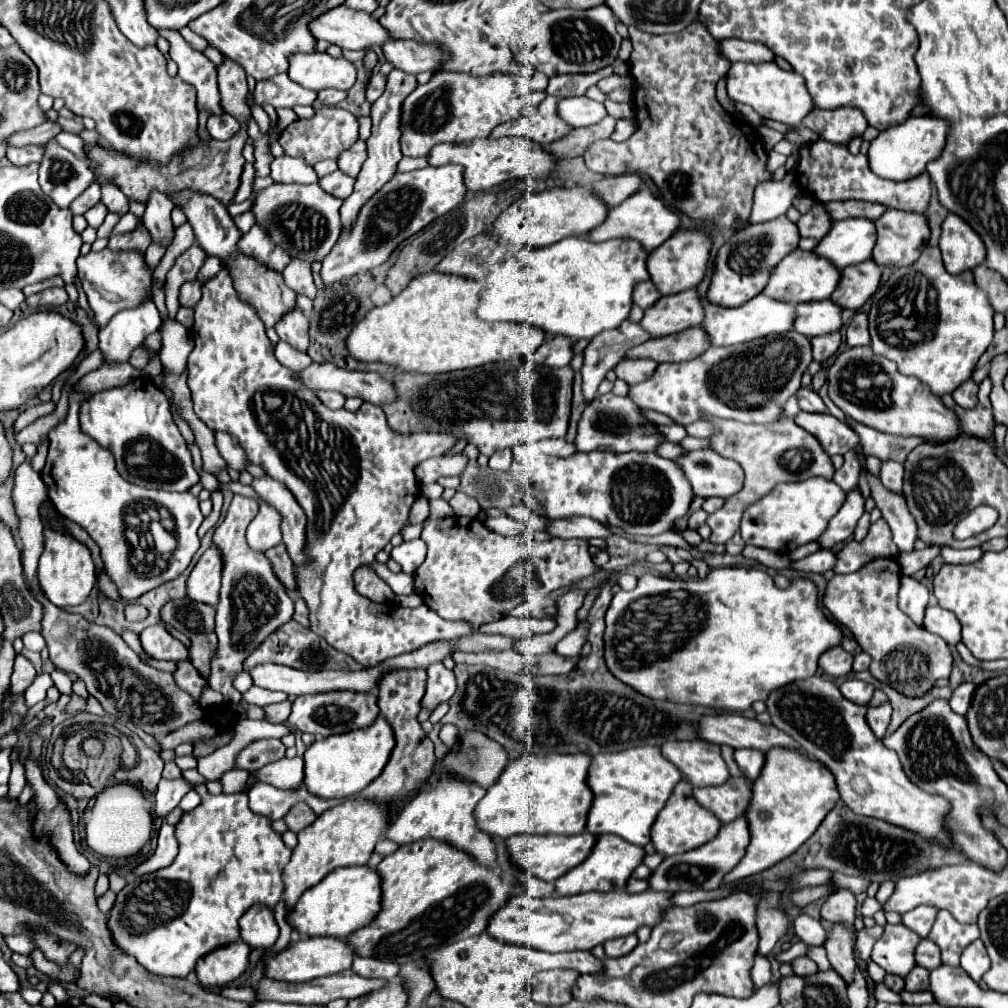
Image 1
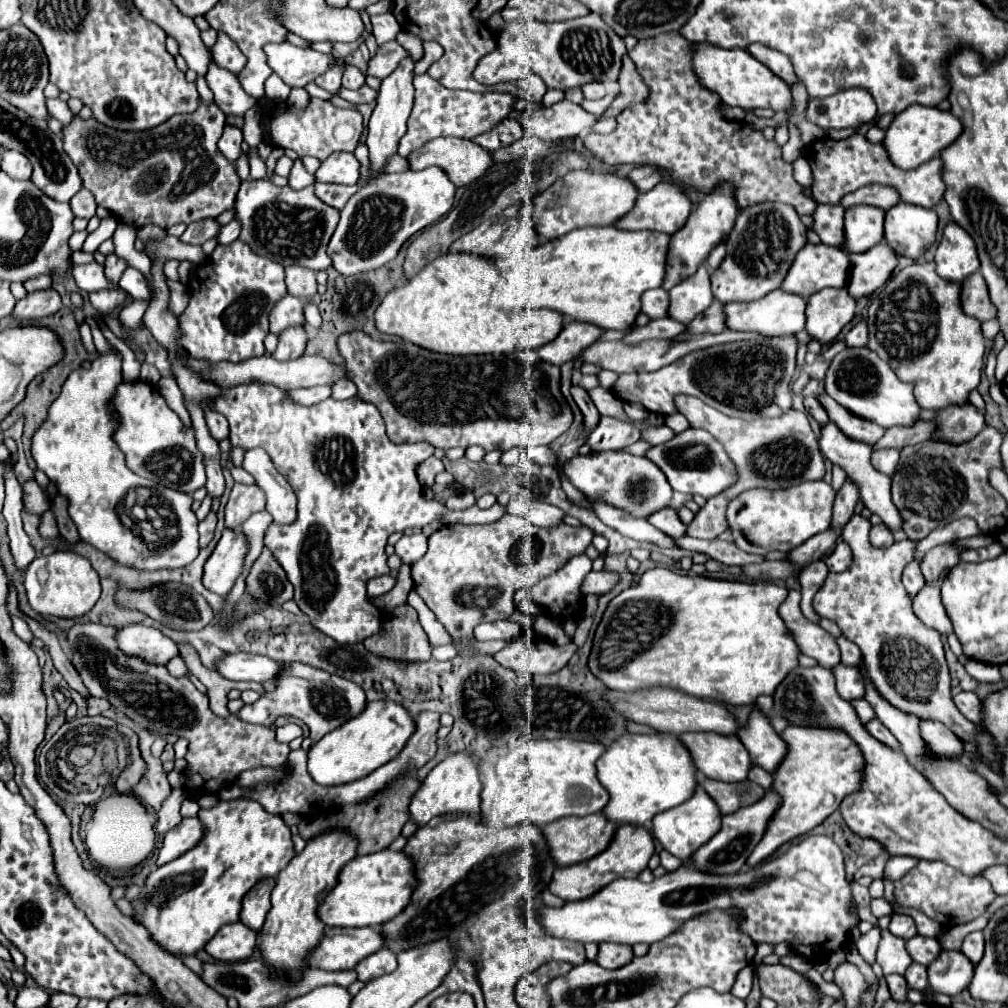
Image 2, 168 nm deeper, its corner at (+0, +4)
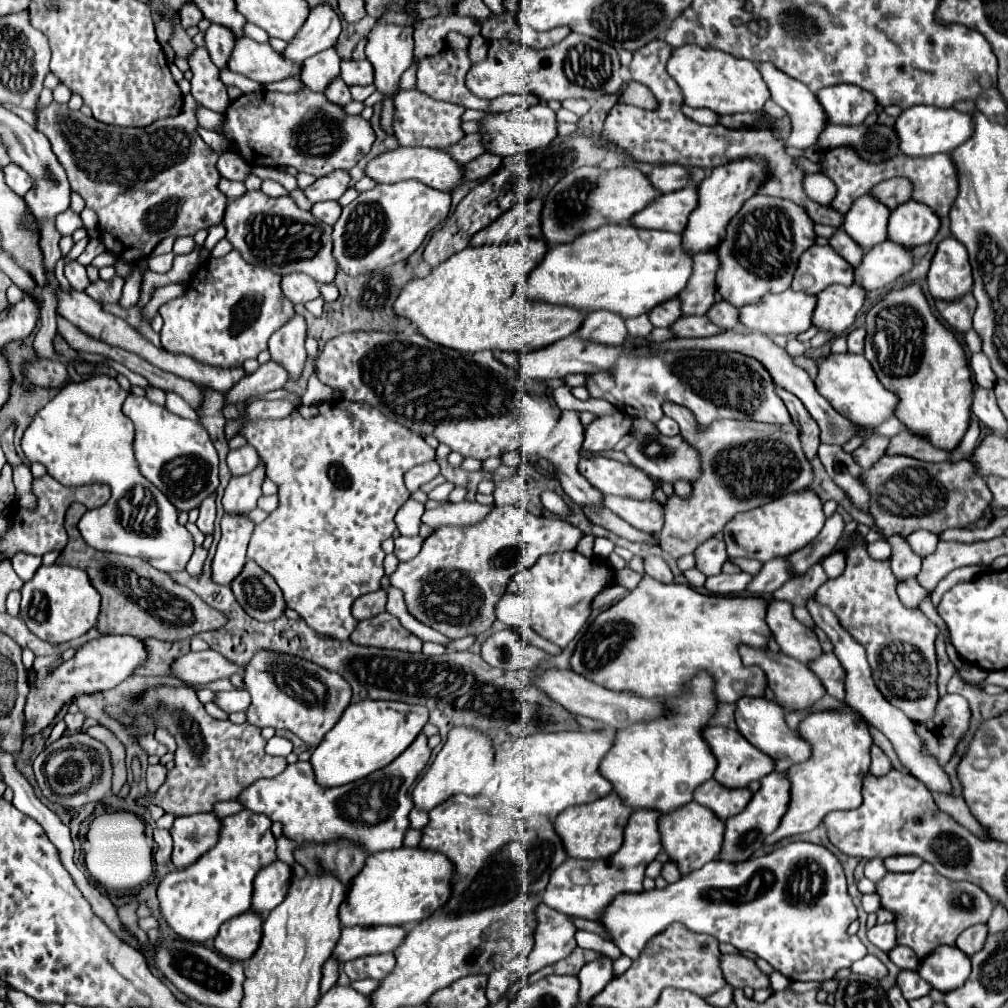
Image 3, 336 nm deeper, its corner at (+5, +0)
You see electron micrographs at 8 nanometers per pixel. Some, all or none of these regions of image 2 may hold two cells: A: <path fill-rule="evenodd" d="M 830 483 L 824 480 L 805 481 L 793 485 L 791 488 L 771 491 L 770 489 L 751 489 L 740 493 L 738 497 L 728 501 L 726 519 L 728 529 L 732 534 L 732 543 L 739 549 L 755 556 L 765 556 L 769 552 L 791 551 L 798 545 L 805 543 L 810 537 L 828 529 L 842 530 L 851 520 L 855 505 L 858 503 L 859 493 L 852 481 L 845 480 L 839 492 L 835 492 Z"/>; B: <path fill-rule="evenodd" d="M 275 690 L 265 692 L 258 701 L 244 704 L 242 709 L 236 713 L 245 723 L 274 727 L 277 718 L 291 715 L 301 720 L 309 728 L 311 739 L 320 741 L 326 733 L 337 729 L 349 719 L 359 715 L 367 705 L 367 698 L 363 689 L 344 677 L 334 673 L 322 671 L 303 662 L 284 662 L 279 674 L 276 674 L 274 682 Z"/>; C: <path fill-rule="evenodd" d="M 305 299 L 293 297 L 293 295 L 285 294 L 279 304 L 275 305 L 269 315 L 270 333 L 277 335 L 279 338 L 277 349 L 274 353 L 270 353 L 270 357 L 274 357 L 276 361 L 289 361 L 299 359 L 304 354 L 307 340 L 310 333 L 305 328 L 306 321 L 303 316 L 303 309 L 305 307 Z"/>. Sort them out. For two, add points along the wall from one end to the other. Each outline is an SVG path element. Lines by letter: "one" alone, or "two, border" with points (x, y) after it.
A: two, border (836, 493), (831, 509), (830, 528)
B: one
C: two, border (304, 327), (287, 328), (278, 337)

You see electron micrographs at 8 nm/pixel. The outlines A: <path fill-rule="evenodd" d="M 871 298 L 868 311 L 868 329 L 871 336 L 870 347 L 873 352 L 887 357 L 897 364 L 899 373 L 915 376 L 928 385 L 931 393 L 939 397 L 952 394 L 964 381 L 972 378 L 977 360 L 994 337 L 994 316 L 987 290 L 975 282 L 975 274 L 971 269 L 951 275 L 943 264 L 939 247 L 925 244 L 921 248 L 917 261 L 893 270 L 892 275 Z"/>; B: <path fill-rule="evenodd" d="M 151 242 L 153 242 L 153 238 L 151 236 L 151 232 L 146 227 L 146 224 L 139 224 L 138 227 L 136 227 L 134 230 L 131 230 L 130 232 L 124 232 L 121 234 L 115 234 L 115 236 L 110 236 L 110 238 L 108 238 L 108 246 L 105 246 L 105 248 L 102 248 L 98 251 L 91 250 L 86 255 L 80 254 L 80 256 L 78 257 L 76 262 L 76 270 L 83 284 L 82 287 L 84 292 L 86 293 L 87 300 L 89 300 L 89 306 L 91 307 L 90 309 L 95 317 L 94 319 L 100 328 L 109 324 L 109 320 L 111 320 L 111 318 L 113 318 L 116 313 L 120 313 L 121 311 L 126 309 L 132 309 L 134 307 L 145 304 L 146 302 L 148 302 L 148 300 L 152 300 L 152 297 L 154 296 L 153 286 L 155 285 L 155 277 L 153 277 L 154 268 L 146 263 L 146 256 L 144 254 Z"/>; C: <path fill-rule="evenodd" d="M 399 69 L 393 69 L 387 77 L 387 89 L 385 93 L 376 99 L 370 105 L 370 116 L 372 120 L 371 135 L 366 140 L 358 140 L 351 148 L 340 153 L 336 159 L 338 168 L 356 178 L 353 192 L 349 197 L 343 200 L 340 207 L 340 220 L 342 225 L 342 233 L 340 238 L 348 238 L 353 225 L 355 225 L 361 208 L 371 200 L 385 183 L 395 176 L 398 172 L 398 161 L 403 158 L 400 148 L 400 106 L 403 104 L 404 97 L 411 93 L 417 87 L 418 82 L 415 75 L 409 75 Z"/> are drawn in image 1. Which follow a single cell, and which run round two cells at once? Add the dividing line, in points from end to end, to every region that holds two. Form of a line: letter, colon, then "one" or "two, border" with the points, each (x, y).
A: one
B: two, border (107, 246), (112, 249), (134, 248), (143, 253)
C: two, border (366, 140), (367, 155), (356, 178)

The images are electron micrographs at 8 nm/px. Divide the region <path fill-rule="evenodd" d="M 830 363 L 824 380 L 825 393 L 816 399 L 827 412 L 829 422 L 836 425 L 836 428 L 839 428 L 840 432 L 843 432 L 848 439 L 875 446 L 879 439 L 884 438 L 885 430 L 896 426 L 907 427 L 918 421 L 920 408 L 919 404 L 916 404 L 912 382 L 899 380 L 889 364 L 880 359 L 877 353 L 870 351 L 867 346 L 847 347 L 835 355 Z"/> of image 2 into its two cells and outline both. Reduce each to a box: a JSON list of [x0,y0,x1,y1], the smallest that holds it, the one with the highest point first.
[[824,346,920,430],[816,393,886,446]]

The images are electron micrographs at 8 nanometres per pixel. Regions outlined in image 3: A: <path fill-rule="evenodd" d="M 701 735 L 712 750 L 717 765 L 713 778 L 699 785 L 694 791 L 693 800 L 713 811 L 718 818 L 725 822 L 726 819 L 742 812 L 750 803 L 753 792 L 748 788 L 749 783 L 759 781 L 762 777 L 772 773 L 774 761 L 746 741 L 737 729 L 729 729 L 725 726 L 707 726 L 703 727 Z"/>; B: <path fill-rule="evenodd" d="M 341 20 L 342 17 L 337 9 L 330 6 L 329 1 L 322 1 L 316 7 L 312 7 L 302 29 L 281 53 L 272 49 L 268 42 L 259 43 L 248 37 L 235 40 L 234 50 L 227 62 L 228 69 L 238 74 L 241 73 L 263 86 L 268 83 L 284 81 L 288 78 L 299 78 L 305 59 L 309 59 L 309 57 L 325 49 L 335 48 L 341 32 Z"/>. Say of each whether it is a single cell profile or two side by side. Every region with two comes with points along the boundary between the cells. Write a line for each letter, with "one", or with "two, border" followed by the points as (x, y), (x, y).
A: two, border (713, 777), (728, 787), (745, 786), (747, 788)
B: two, border (282, 52), (288, 59), (302, 64)

